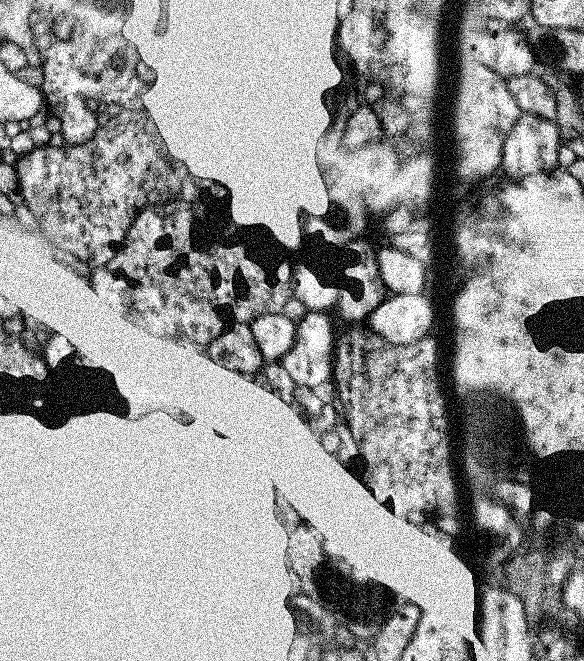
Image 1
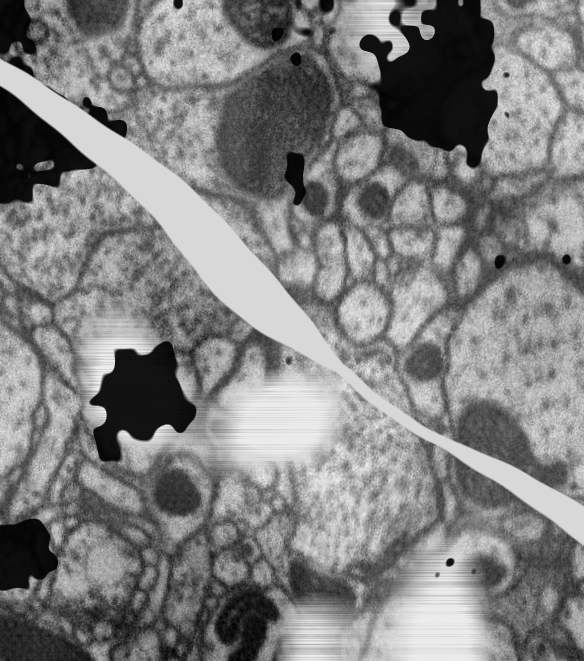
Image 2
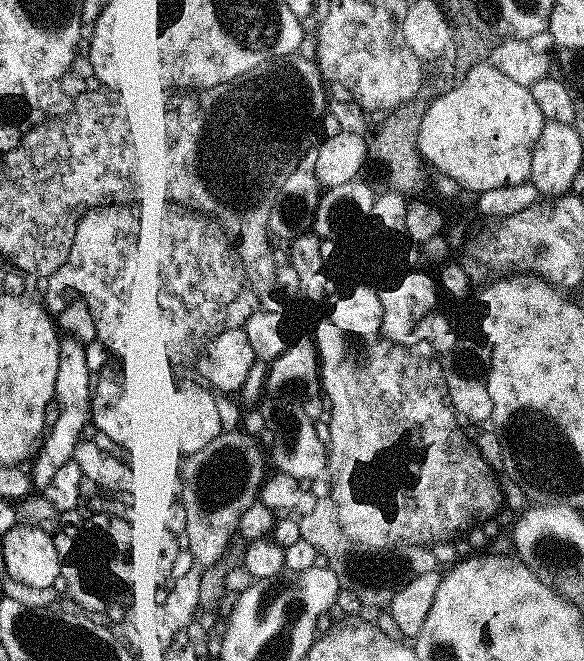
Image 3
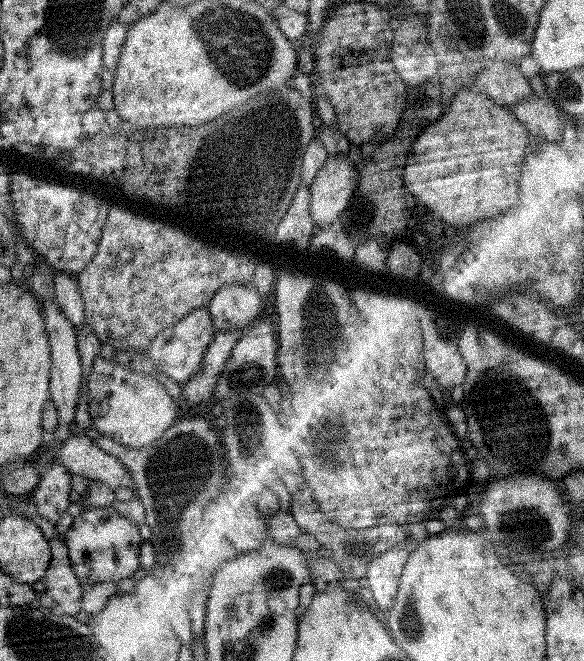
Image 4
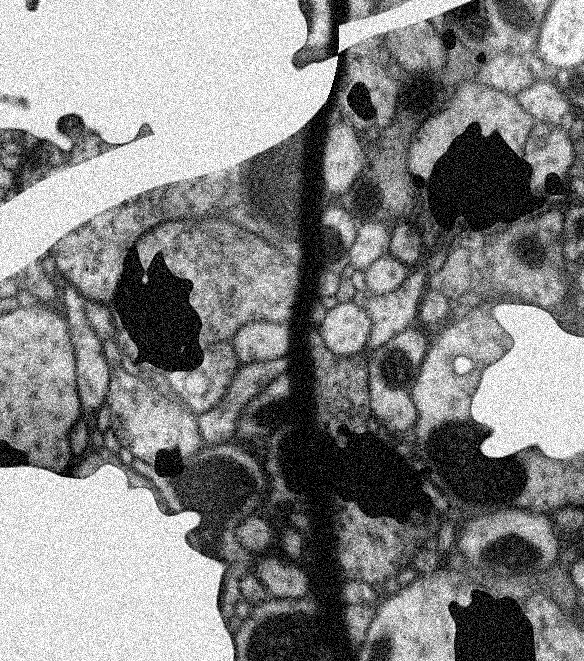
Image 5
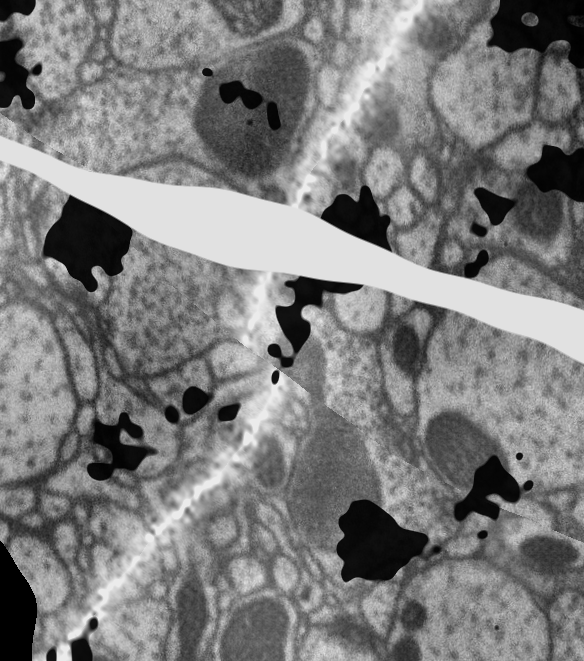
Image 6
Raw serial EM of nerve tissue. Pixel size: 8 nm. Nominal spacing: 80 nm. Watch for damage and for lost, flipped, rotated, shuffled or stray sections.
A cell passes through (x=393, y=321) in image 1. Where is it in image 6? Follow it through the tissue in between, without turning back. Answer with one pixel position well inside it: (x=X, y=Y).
(x=362, y=301)

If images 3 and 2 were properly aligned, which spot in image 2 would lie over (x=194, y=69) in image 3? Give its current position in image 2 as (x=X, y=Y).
(x=205, y=66)

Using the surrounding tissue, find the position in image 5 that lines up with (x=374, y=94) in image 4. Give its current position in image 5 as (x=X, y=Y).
(x=371, y=80)

